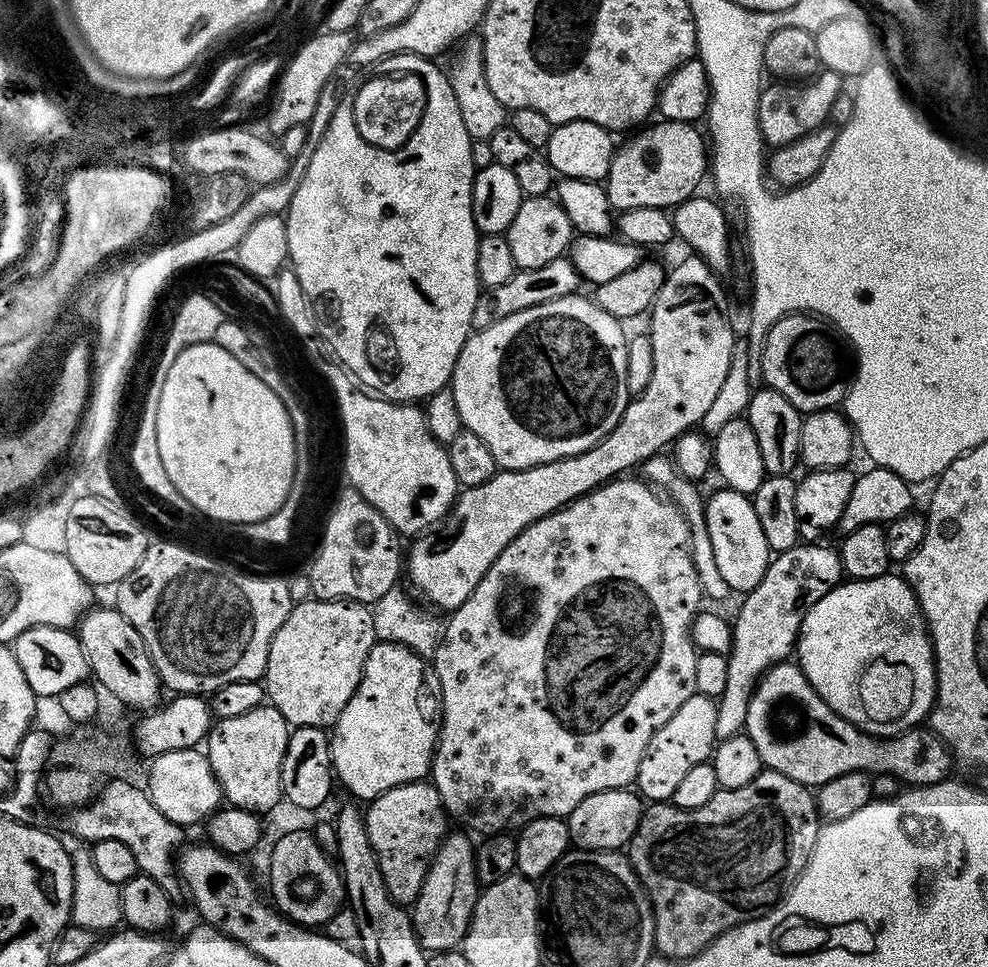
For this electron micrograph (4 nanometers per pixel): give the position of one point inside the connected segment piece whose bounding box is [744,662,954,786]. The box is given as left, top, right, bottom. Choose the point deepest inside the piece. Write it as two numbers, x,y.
797,733

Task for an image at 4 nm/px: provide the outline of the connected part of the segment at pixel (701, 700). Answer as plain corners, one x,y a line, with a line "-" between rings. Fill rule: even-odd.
699,694
686,698
681,708
650,738
650,746
646,746
646,754
642,754
642,766
638,766
635,787
639,795
648,802
671,801
687,773
694,766
707,761
711,757
718,741
716,723
718,722
718,704
711,696

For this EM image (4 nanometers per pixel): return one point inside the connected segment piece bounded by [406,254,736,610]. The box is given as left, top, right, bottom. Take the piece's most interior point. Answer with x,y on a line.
692,341

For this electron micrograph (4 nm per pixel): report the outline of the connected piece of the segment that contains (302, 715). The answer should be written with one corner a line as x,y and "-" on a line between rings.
307,599
301,604
300,601
293,603
286,622
278,626
278,634
274,634
270,642
270,654
262,683
267,703
277,708
289,725
297,728
327,729
336,723
342,710
346,710
346,702
350,702
354,690
358,690
366,658
378,639
375,634
373,609
369,605
359,604
357,600

